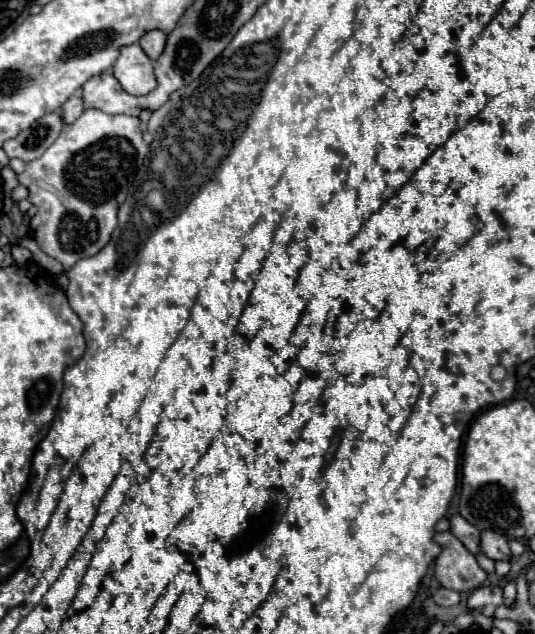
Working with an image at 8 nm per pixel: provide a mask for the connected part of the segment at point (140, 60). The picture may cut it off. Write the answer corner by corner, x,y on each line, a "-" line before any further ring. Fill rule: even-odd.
137,43
119,49
119,57
113,63
113,75
131,95
145,95
157,85
153,63

